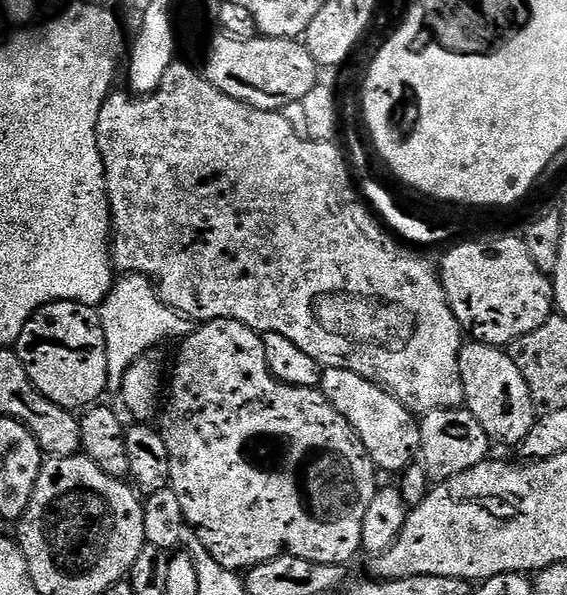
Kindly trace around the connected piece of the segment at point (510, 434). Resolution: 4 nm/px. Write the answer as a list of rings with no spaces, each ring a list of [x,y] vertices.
[[[475,339],[460,346],[460,374],[464,388],[464,405],[482,423],[489,442],[518,447],[530,435],[538,414],[530,399],[530,387],[522,379],[522,371],[503,348],[483,345]]]

